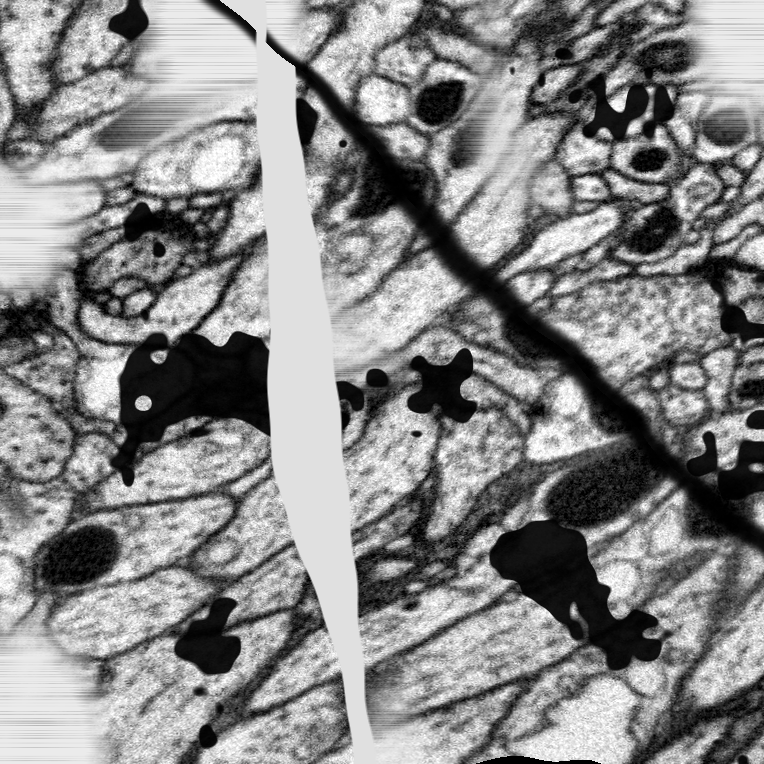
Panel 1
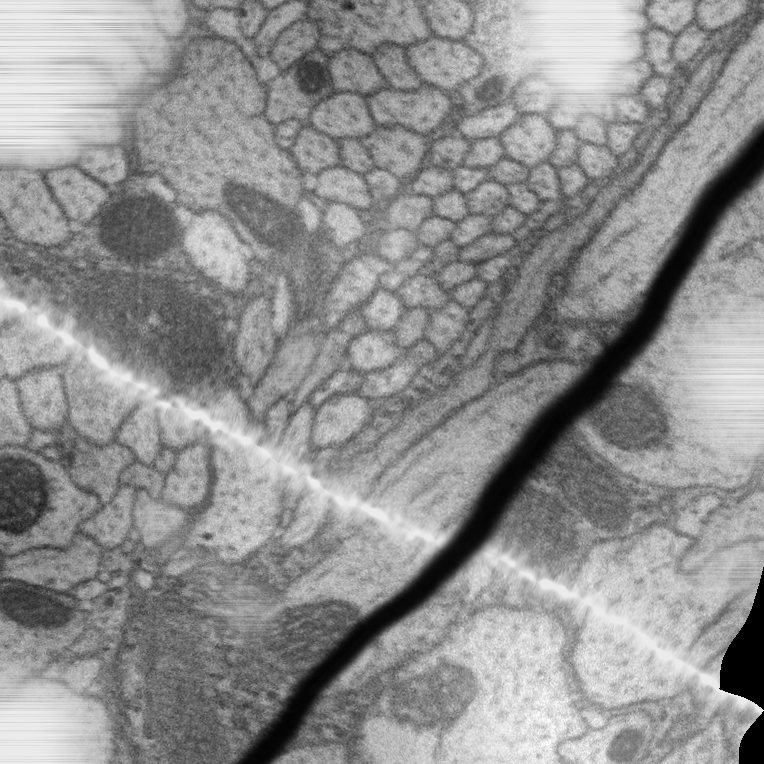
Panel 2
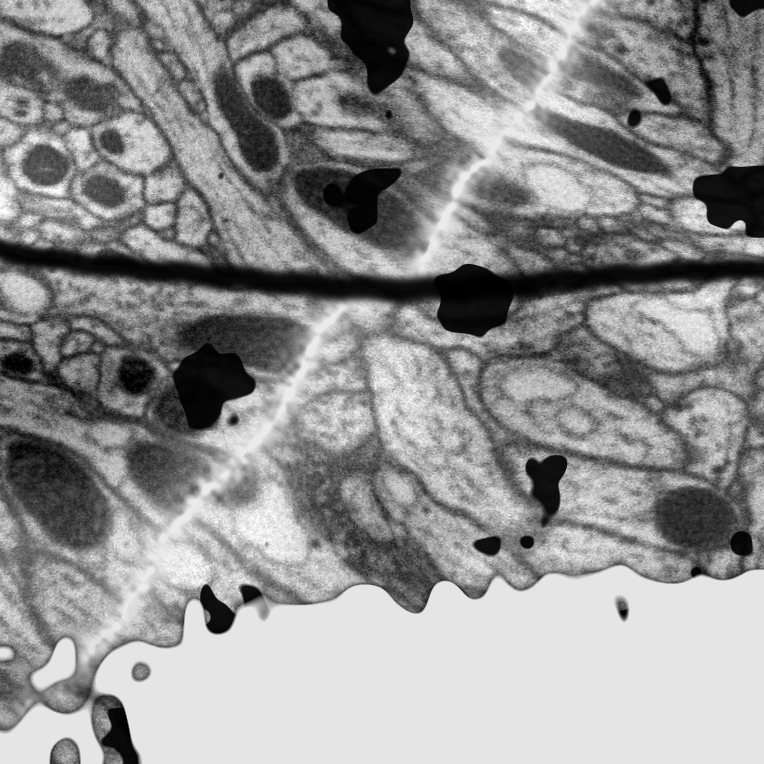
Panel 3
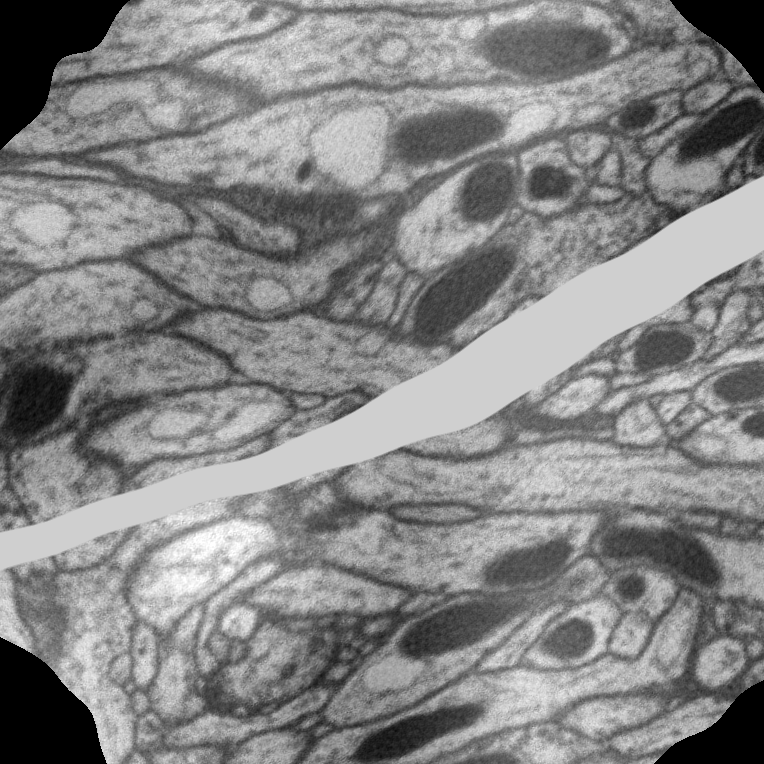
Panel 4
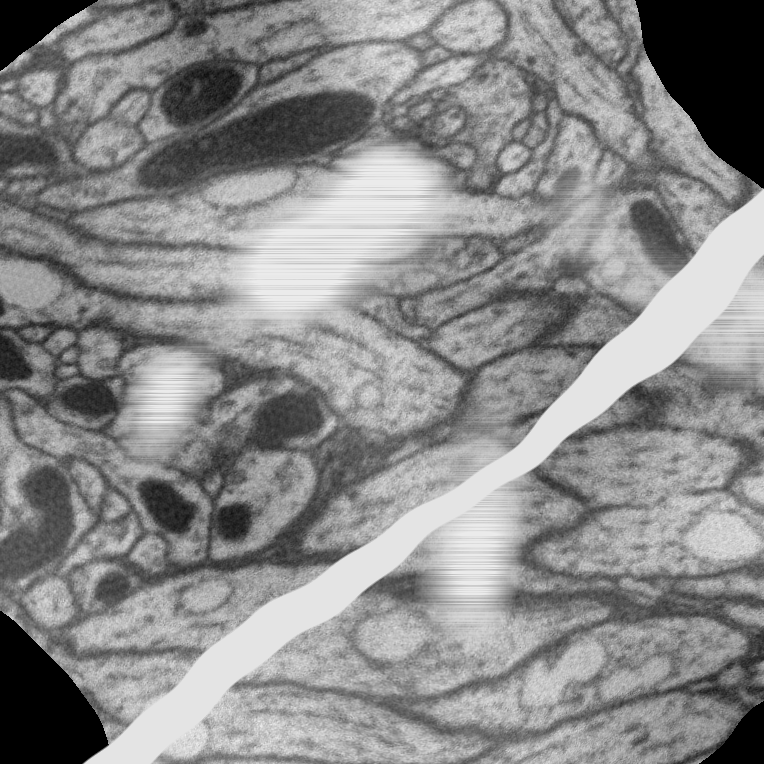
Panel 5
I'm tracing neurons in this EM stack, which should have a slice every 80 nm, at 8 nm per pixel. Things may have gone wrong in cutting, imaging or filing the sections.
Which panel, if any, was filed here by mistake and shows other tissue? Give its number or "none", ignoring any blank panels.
2

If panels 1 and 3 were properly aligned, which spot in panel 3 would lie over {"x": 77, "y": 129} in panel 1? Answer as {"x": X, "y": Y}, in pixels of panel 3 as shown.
{"x": 706, "y": 163}

